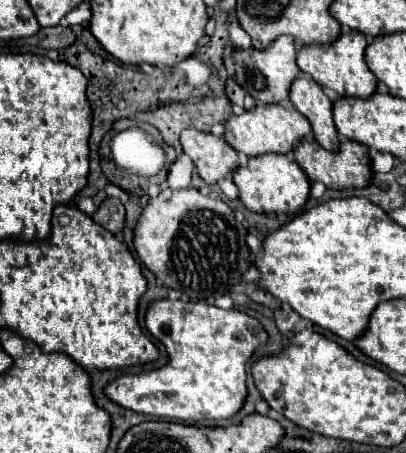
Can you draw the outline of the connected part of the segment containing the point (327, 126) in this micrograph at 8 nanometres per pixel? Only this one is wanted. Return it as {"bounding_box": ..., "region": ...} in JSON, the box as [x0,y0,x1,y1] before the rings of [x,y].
{"bounding_box":[291,77,339,151],"region":[[[299,77],[291,87],[291,103],[309,119],[319,145],[327,151],[339,151],[339,135],[333,123],[333,101],[325,95],[323,87],[313,79]]]}

